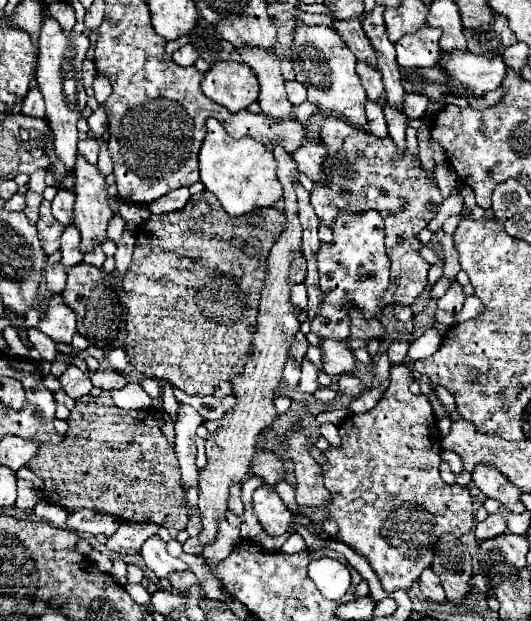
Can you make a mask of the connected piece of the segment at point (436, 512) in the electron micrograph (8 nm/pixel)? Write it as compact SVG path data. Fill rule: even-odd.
M400 365L400 367L390 367L390 387L388 387L388 391L384 393L384 397L380 399L380 403L372 409L372 411L368 411L368 413L362 413L362 415L348 415L346 419L344 419L344 423L340 425L340 437L342 437L342 447L330 447L328 451L324 451L324 455L326 455L326 463L322 465L322 469L324 469L324 485L326 485L326 489L332 493L332 501L330 501L330 505L328 505L328 509L326 511L312 511L312 509L308 509L308 511L304 511L310 519L316 519L316 521L322 521L322 519L332 519L332 521L336 521L338 523L338 527L340 527L340 537L342 537L342 541L346 543L346 545L350 545L358 555L362 555L362 557L366 557L368 559L368 563L370 563L370 567L374 569L374 573L376 573L376 577L380 579L380 583L382 583L382 587L388 591L388 593L392 593L392 591L398 591L398 589L408 589L418 577L420 577L420 573L426 569L426 567L430 567L430 563L432 563L432 547L434 547L434 543L438 541L438 537L442 535L442 533L454 533L456 537L462 537L464 533L468 533L472 527L474 527L474 517L472 517L472 497L470 497L470 491L468 491L468 487L462 487L462 485L446 485L442 479L440 479L440 473L438 473L438 465L440 465L440 435L436 435L436 417L434 417L434 413L432 413L432 407L430 407L430 403L428 403L428 399L424 397L424 395L412 395L410 393L410 383L412 383L412 369L408 367L408 365Z

